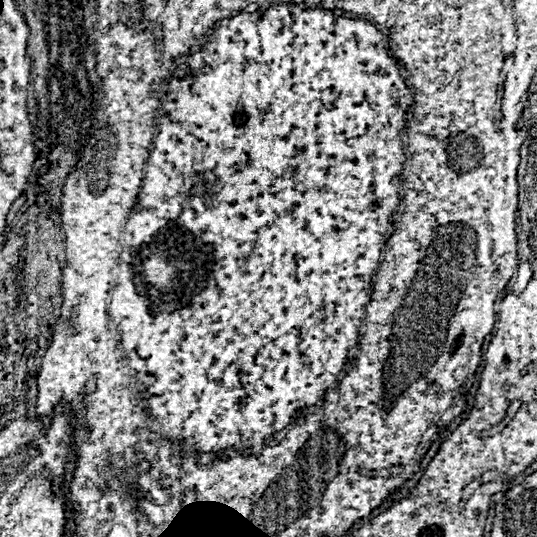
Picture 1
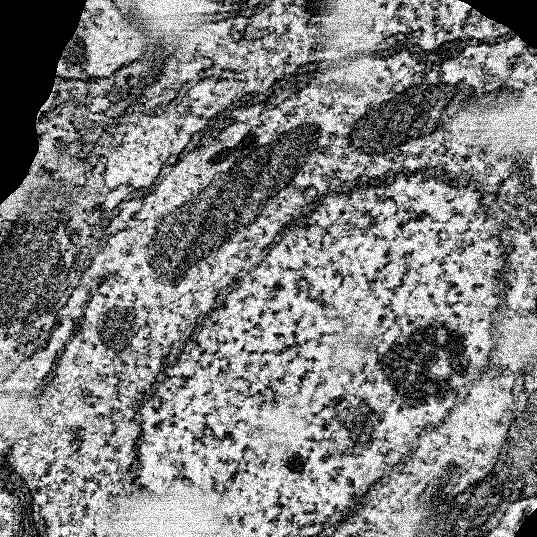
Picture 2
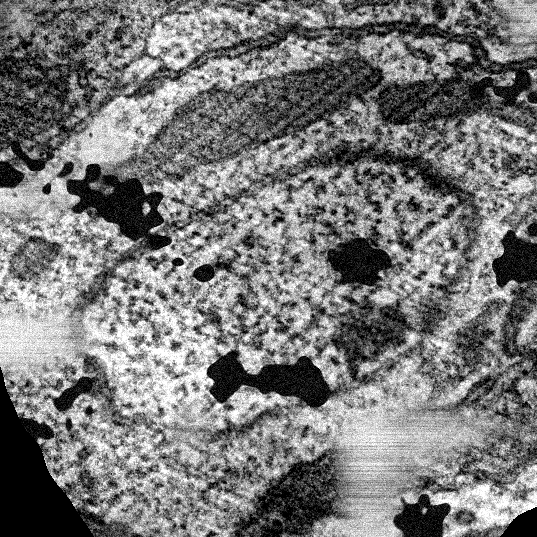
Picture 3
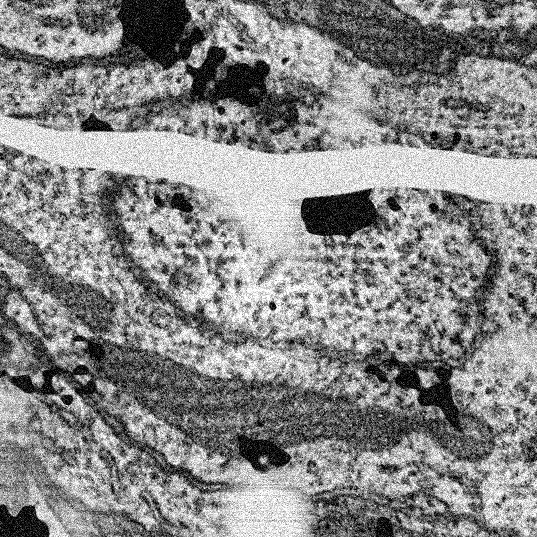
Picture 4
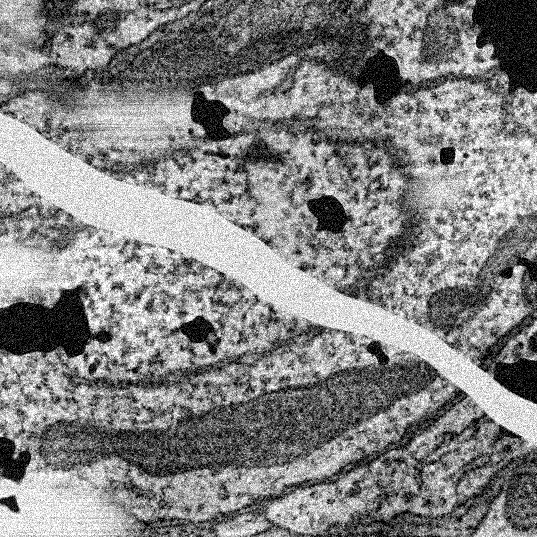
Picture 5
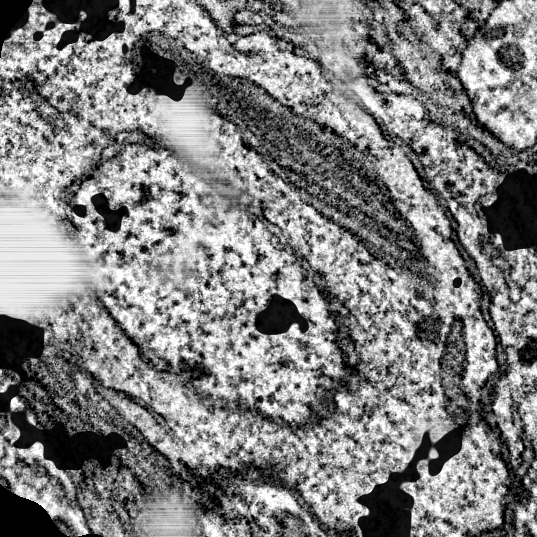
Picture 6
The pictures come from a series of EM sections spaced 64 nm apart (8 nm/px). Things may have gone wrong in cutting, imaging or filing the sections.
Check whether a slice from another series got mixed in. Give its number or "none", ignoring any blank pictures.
none

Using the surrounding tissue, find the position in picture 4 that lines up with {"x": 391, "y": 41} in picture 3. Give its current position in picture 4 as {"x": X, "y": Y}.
{"x": 56, "y": 357}

